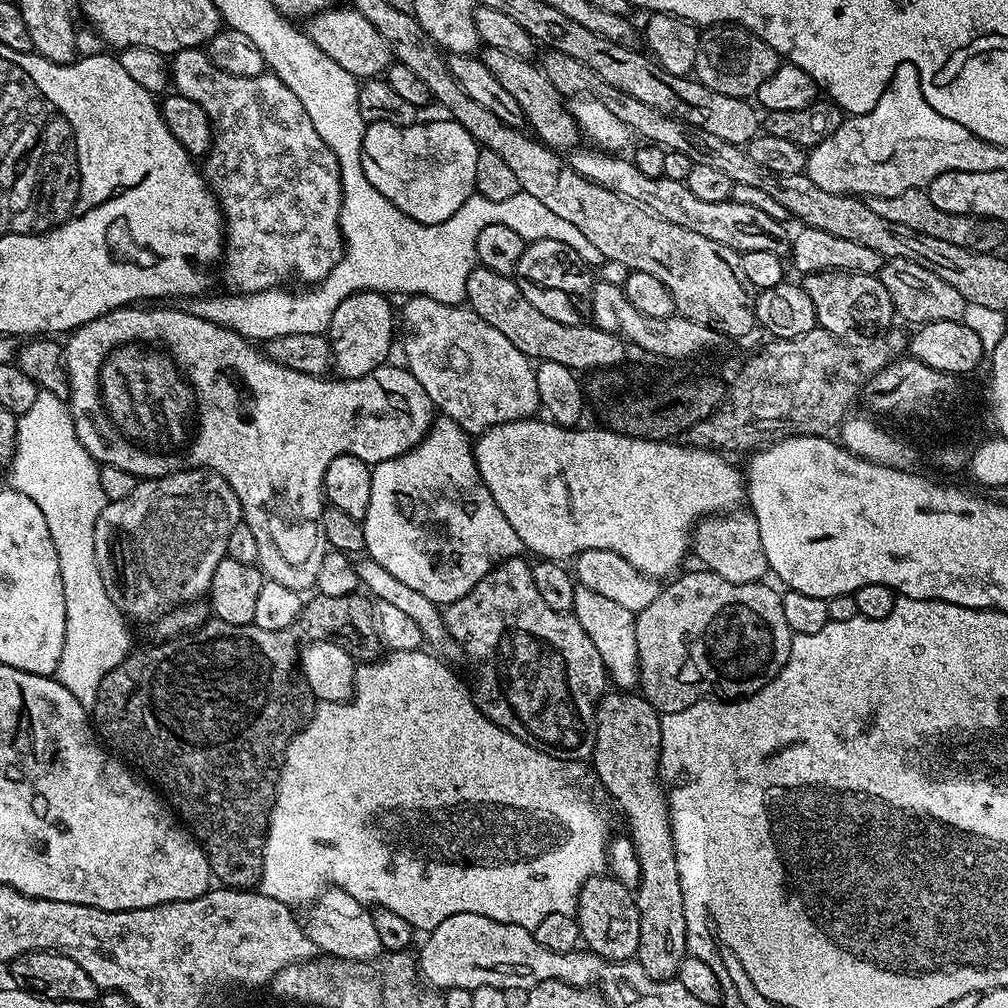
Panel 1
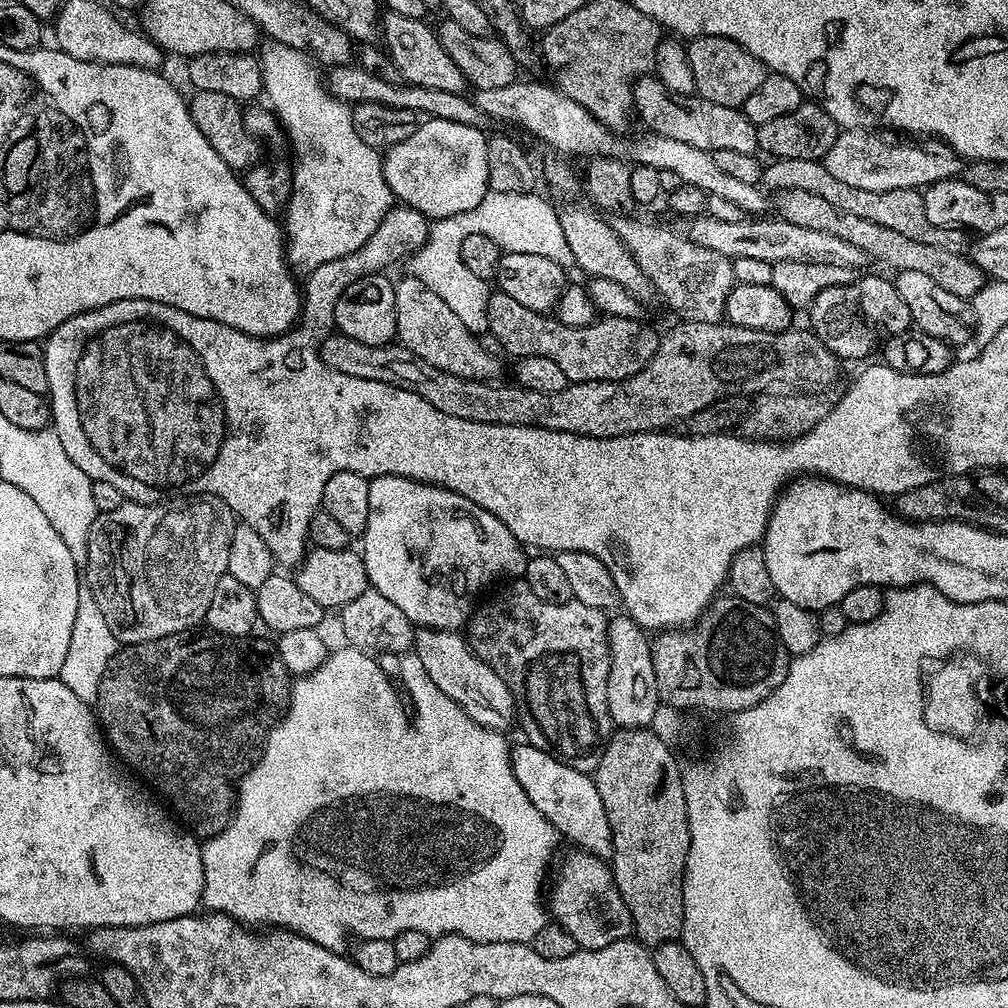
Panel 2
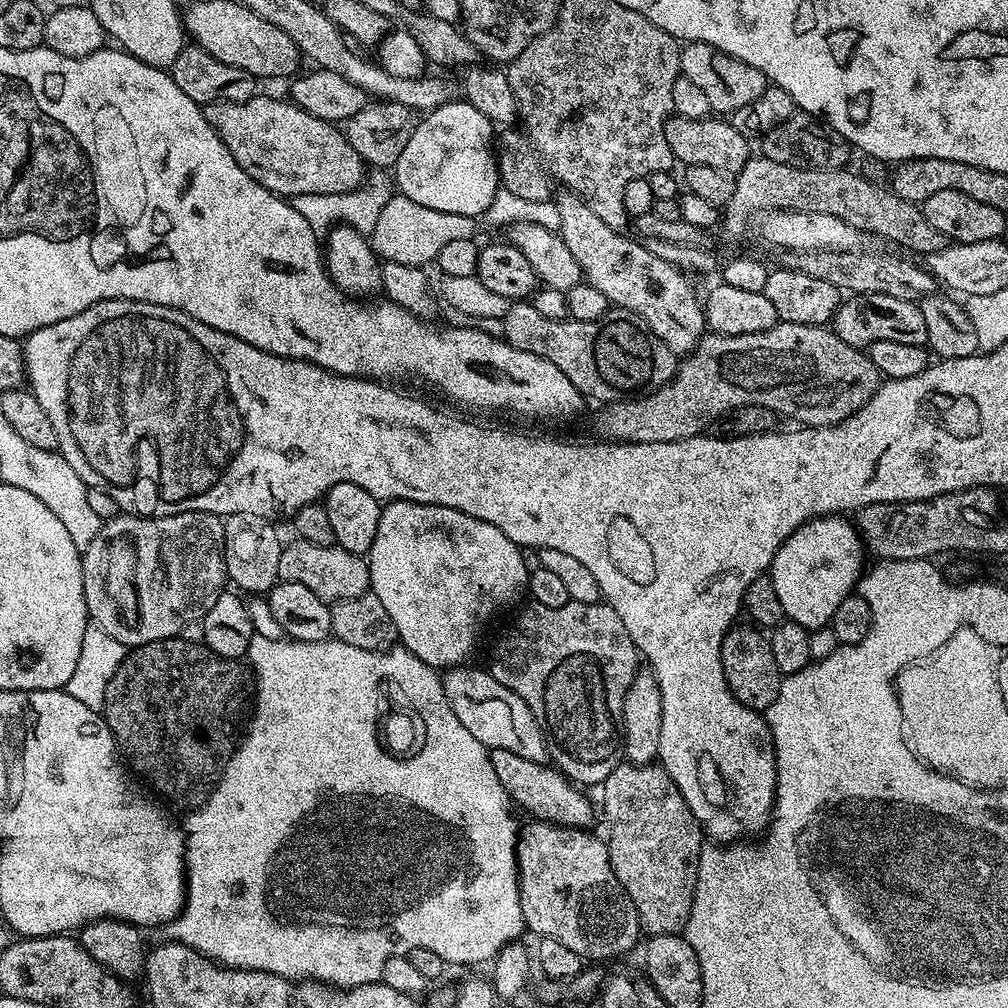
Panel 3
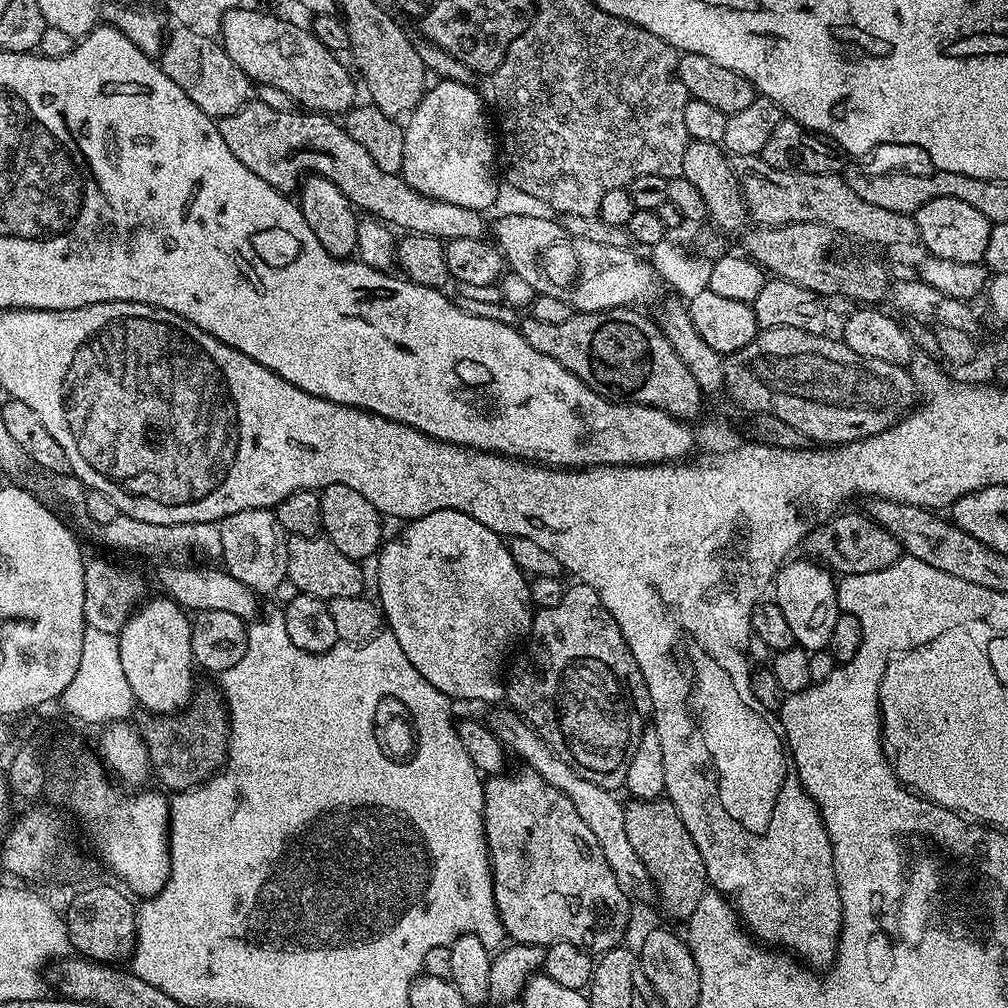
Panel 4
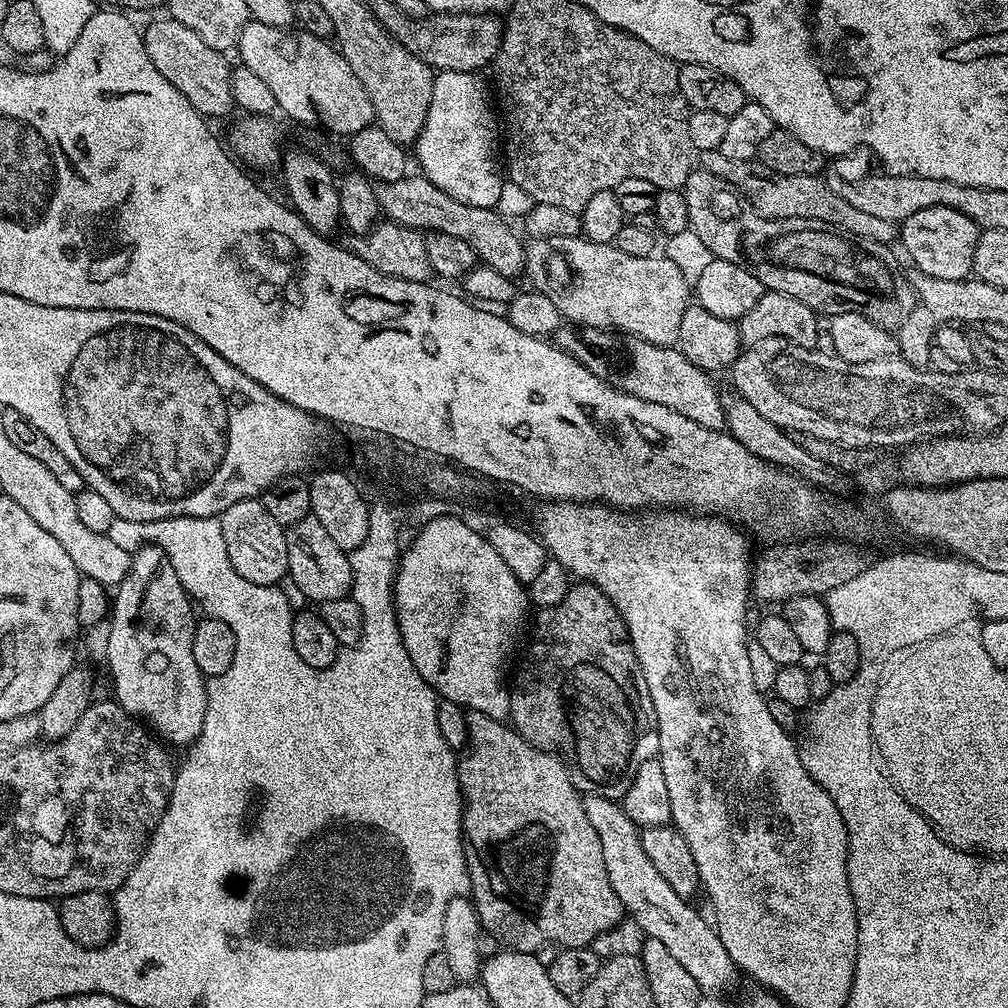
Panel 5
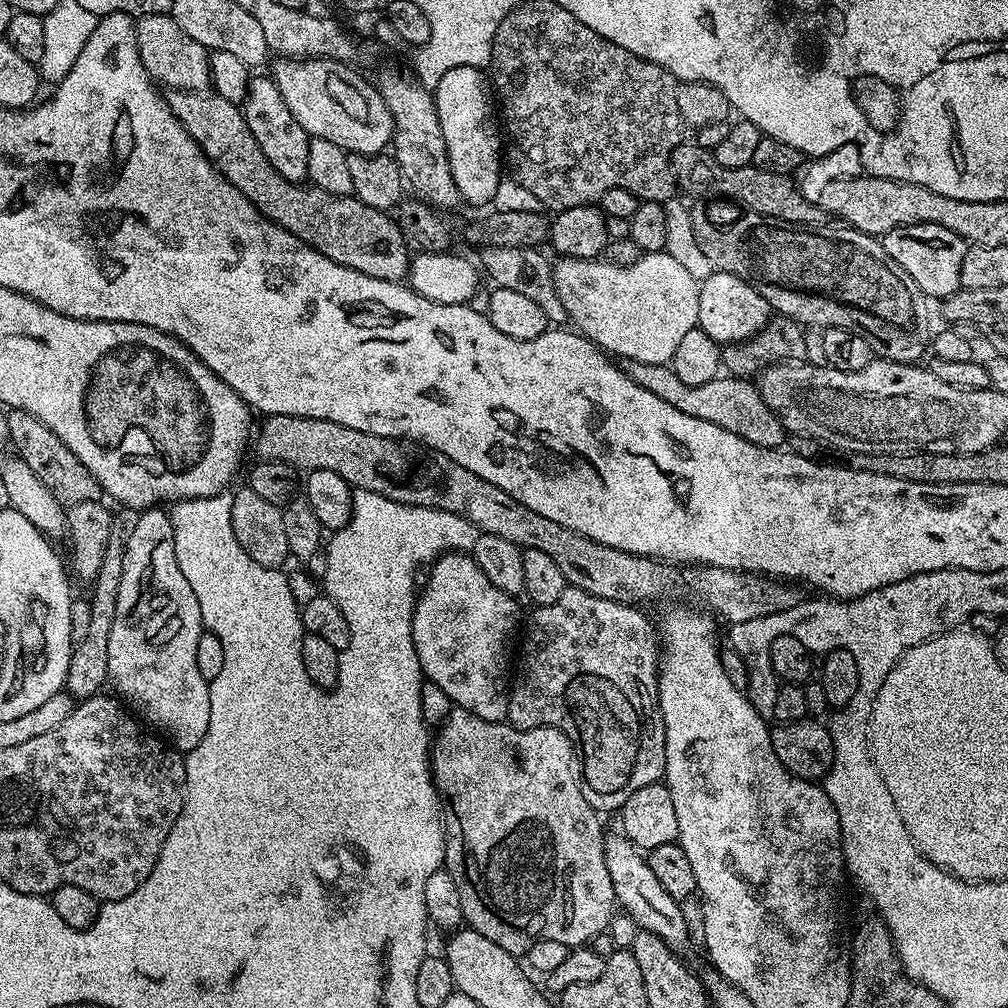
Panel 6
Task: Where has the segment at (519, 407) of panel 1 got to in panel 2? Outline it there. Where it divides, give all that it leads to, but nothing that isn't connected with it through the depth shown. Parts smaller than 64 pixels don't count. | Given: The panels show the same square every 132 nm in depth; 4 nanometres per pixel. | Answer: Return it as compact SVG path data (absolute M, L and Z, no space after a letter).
M411 274L405 276L394 286L396 335L399 343L423 361L456 377L485 382L497 379L502 364L479 342L481 339L463 325L458 314L421 279Z

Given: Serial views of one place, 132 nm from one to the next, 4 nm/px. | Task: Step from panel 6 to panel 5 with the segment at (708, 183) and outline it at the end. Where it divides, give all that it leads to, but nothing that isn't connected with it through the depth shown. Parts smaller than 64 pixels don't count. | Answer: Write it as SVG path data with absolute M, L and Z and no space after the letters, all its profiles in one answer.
M702 152L698 156L699 167L710 174L722 178L729 186L736 189L748 201L753 212L768 220L785 220L786 218L806 218L814 222L826 222L837 230L846 230L858 234L858 238L867 238L889 246L898 240L897 221L890 218L877 218L866 210L858 210L854 202L846 202L836 193L831 183L823 184L820 176L791 176L778 174L756 160L734 162L719 152Z

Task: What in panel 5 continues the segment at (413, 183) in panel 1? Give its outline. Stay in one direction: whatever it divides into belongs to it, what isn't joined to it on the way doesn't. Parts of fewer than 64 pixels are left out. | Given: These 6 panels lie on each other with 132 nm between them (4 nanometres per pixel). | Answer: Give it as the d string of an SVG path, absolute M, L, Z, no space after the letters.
M437 71L432 78L430 94L430 110L426 114L426 122L418 134L414 145L414 160L420 163L419 171L438 190L446 190L450 198L458 198L458 202L466 202L466 206L482 206L495 208L498 197L502 195L502 164L496 161L498 156L498 116L494 111L494 96L484 85L483 75L475 72L442 72Z

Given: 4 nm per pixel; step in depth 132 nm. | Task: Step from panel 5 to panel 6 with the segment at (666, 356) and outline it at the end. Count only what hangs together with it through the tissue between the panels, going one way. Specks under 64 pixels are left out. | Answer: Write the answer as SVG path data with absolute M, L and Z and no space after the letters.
M625 360L622 364L627 374L638 386L650 390L650 394L658 394L662 402L670 402L674 410L682 410L682 414L690 414L690 418L702 418L702 422L714 422L722 430L730 430L730 434L738 434L738 438L746 438L746 442L754 442L759 448L780 448L786 440L786 429L782 421L766 406L759 387L751 379L721 374L715 380L702 382L702 386L686 386L678 378L678 374L668 364L643 364L633 360Z

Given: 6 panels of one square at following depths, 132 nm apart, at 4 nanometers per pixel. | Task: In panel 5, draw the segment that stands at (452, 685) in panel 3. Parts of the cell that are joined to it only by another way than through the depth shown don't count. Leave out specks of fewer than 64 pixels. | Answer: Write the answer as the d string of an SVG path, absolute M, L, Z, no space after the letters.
M591 794L585 795L583 801L586 818L590 826L594 826L598 842L602 842L602 858L606 862L610 886L614 886L614 894L618 894L625 913L644 931L647 939L662 942L662 946L678 958L679 964L690 973L690 978L698 982L701 993L728 994L736 984L738 969L730 954L726 954L726 946L722 946L722 938L715 927L709 921L707 924L688 905L691 903L685 897L670 890L670 882L658 874L654 862L646 858L646 850L642 850L641 829L626 818L617 801Z

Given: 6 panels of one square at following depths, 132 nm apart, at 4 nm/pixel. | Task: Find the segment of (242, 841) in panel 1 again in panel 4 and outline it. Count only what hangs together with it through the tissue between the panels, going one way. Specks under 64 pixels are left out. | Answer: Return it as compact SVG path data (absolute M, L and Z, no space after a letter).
M197 687L186 708L175 714L145 715L144 724L139 725L140 736L146 742L146 754L150 754L152 776L160 779L159 787L169 788L169 793L189 792L191 788L211 780L228 755L228 709L223 695L215 687L212 688Z

